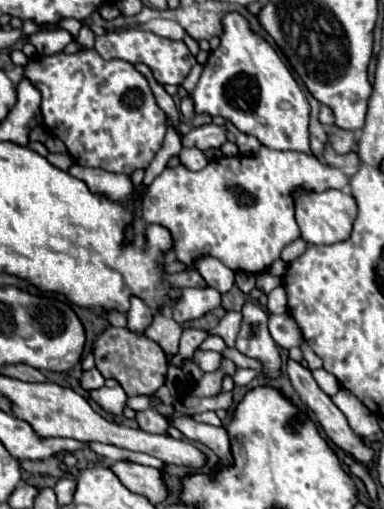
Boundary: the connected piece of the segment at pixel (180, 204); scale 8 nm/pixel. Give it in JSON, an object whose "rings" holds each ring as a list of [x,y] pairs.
{"rings":[[[267,146],[255,156],[221,156],[209,162],[203,170],[191,172],[183,164],[177,168],[165,168],[149,186],[147,196],[143,198],[143,220],[167,226],[175,240],[175,254],[181,262],[193,268],[193,262],[201,256],[215,256],[225,266],[237,270],[245,270],[251,274],[263,272],[271,266],[273,260],[279,258],[283,246],[299,238],[299,226],[293,216],[293,188],[305,190],[343,190],[349,184],[349,176],[339,168],[319,162],[315,156],[307,156],[301,152],[277,152]]]}

